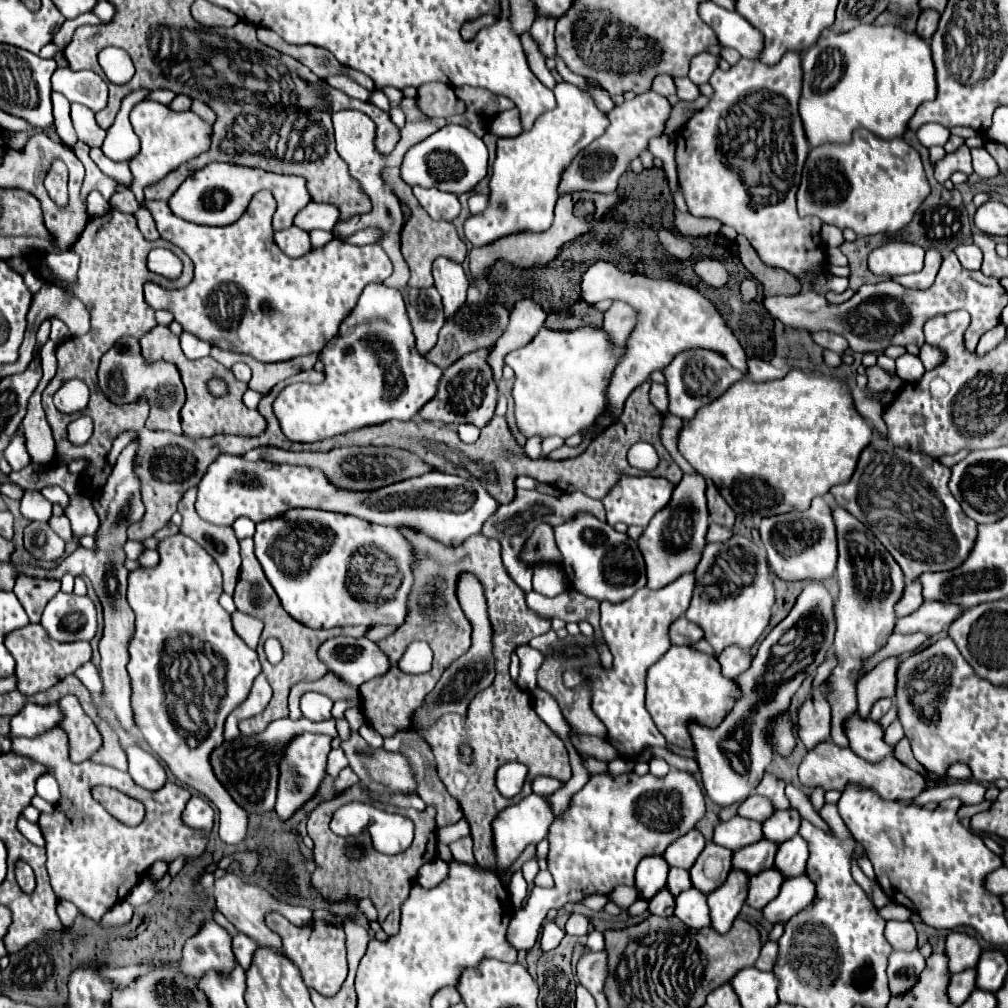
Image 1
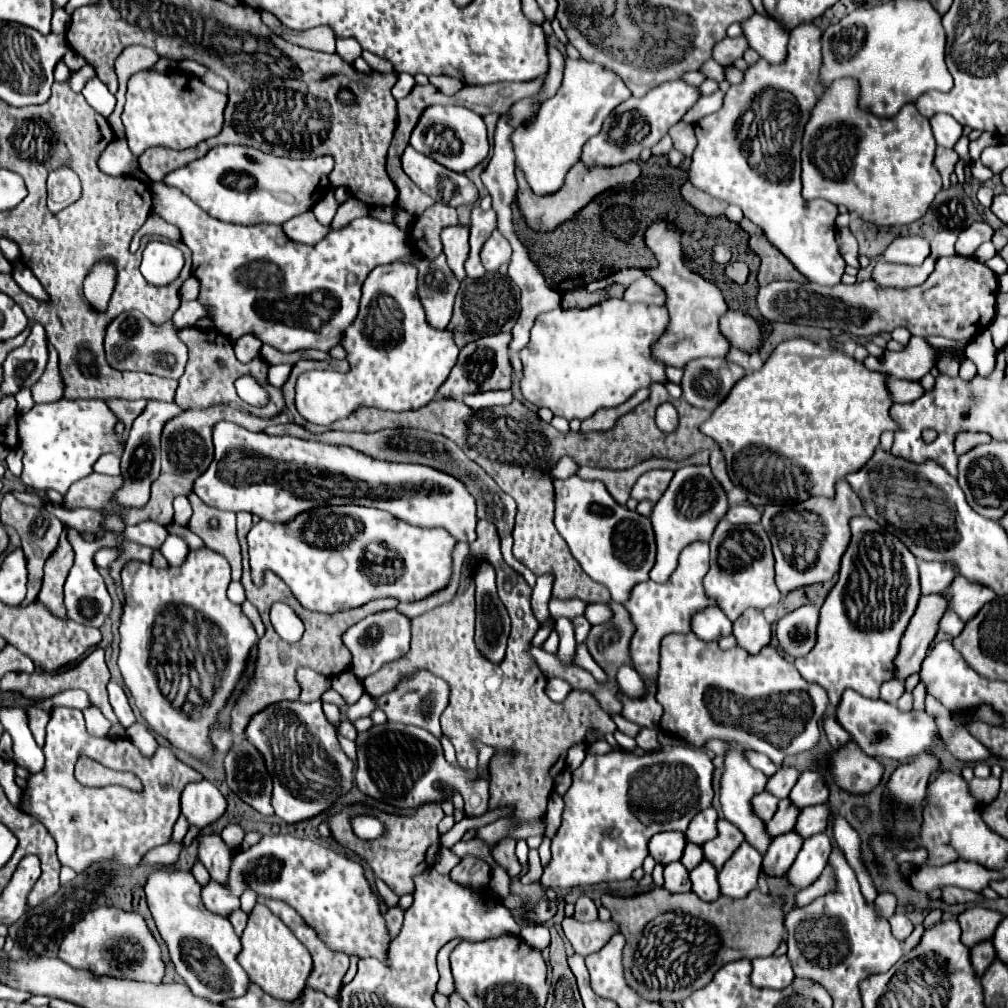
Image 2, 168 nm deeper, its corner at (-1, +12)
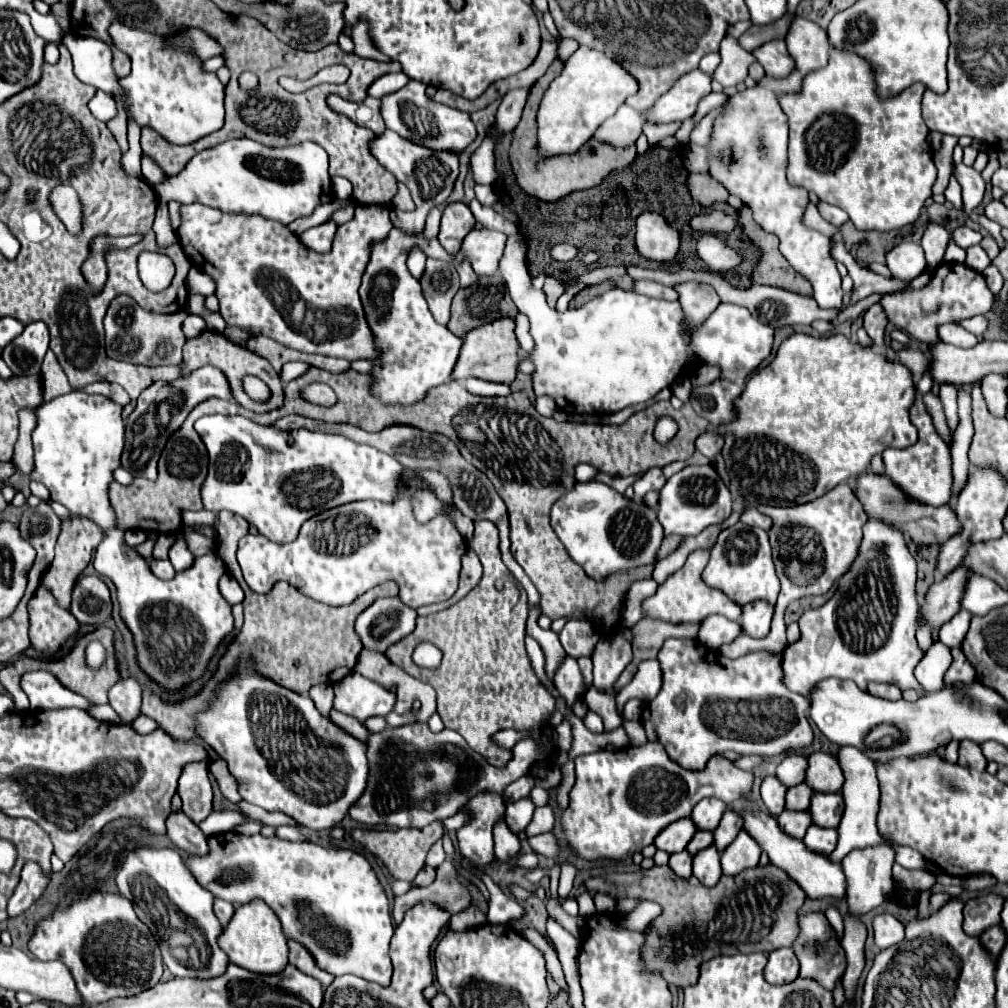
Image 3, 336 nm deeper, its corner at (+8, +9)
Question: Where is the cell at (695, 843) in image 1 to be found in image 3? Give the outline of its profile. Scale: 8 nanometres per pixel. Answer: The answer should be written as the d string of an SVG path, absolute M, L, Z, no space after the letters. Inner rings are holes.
M716 797L710 799L702 799L694 811L692 811L692 819L698 825L698 829L708 829L714 831L722 819L722 813L726 811L726 803L718 801Z

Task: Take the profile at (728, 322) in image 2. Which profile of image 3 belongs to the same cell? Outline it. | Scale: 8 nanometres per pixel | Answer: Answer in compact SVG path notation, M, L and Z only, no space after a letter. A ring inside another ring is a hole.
M514 233L508 237L504 253L506 255L500 263L502 279L506 281L510 297L514 299L518 311L528 317L530 335L536 341L536 349L530 355L530 359L536 363L536 371L532 375L534 393L552 395L560 411L566 411L566 413L572 411L572 415L616 413L628 405L636 405L636 403L644 403L652 399L664 387L672 385L674 379L682 375L682 371L688 373L688 369L694 365L714 365L720 369L722 379L744 383L746 377L772 353L774 329L754 319L746 307L732 305L732 303L720 303L716 311L702 325L694 329L686 327L686 319L684 319L684 313L678 301L652 299L646 295L638 295L634 291L624 291L620 287L606 291L604 295L588 301L586 305L578 309L556 313L546 303L544 291L538 291L532 287L532 279L524 265L526 241L520 233Z

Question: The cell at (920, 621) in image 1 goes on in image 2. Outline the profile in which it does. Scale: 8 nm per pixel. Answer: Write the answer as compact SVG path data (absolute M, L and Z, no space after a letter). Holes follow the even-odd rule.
M957 576L947 592L943 592L943 598L947 598L947 610L959 614L959 618L967 622L967 618L973 618L985 602L995 598L995 592L987 586Z

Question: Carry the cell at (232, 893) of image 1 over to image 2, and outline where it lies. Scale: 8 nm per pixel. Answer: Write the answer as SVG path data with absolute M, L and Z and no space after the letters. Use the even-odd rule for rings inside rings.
M211 834L199 838L199 860L209 870L211 878L215 878L215 882L227 886L227 872L231 868L231 850L219 836Z

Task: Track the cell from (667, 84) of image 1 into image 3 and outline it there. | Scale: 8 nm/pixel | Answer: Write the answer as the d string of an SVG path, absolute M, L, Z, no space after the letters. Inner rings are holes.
M710 53L710 55L706 55L706 57L700 61L700 69L702 69L704 73L708 73L708 75L712 75L718 65L720 65L720 53Z

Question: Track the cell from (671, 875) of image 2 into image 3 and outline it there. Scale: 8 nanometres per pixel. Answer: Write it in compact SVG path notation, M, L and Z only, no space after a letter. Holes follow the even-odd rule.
M680 851L680 853L672 853L670 857L670 867L676 875L688 879L692 873L692 855L688 851Z

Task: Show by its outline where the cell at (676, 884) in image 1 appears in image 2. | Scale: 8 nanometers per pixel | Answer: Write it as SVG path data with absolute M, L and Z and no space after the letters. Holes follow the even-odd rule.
M687 844L685 850L683 850L683 866L687 866L687 870L693 870L695 866L699 866L699 862L703 860L703 852L701 852L701 846L697 844Z

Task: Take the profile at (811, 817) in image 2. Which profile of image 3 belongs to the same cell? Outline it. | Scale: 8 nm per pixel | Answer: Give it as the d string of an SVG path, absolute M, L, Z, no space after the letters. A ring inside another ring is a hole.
M816 793L812 797L810 813L812 813L812 823L820 827L836 827L838 819L842 819L842 793ZM838 805L840 805L840 815L838 815Z

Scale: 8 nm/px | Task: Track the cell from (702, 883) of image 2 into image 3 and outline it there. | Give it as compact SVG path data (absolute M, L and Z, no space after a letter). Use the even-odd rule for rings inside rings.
M706 847L694 857L694 875L706 885L714 887L718 879L722 877L722 867L720 867L720 851L716 847Z

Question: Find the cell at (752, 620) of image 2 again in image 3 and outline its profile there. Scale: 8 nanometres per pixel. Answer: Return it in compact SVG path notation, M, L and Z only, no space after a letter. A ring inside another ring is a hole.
M754 601L744 605L740 625L750 637L766 637L770 633L770 621L774 615L774 605L768 601Z

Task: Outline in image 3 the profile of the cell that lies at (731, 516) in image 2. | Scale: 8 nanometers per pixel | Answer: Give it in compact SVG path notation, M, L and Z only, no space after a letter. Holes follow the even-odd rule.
M748 507L748 509L742 513L740 521L746 521L748 525L760 527L760 529L764 529L764 531L768 531L768 529L770 529L770 525L772 525L770 517L768 517L768 515L762 515L762 513L760 513L758 509L754 509L754 507Z

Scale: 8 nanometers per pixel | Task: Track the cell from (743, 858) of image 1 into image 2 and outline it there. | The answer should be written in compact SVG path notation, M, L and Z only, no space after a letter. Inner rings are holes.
M787 798L781 800L775 816L767 822L767 834L771 834L771 838L777 838L779 834L787 834L787 830L793 830L797 814L799 814L799 810L795 806L791 806L791 802Z

